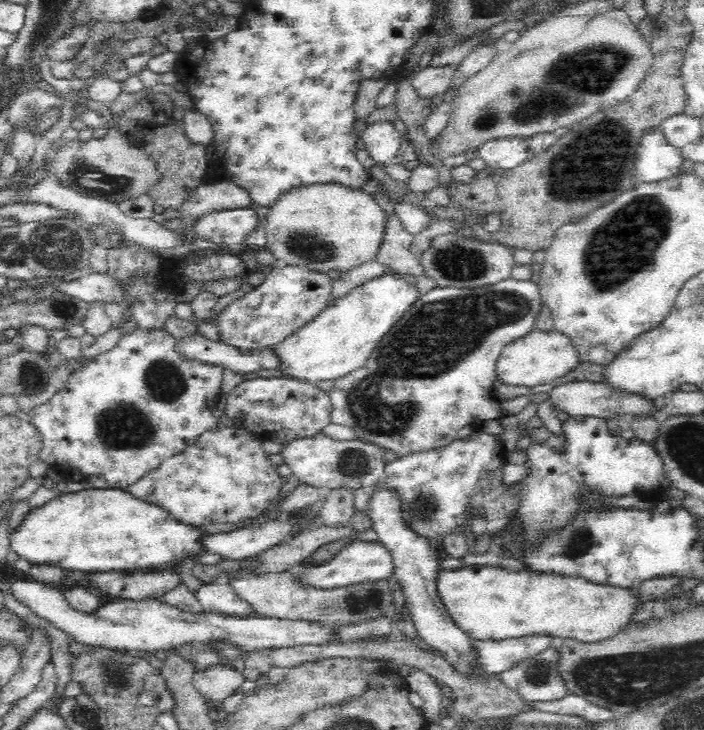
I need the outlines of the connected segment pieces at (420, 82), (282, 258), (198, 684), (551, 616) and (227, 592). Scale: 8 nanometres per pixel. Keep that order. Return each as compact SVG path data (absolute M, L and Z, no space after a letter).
M448 64L442 67L427 65L414 74L411 78L411 84L420 98L427 97L431 99L436 94L447 92L450 78L452 78L451 74L457 66L458 64Z
M338 183L309 184L289 188L288 192L277 196L266 214L265 245L272 252L277 264L302 266L327 274L336 270L346 273L375 258L384 232L385 216L376 201L362 189L353 189Z
M226 662L193 674L193 687L204 698L213 700L218 705L226 698L234 696L245 682L246 678L240 667L234 669L234 666Z
M478 563L476 566L472 567L462 567L461 569L456 570L441 570L438 572L438 593L450 613L450 617L454 619L454 623L458 625L458 628L461 628L471 640L492 640L501 641L506 639L520 638L524 636L549 636L555 643L559 643L566 638L575 640L576 642L584 642L588 644L594 644L594 642L602 642L602 640L610 640L614 636L618 636L626 626L633 624L632 616L636 614L636 610L640 610L640 606L645 605L649 606L652 601L656 602L656 599L650 600L650 602L644 602L640 599L640 595L636 593L636 589L618 587L618 585L608 585L596 583L596 581L591 581L586 579L586 577L571 577L571 576L562 576L554 572L538 572L534 569L528 570L508 570L504 567L493 567L488 564Z
M231 583L204 584L195 592L206 612L236 617L256 617L256 609L236 594Z

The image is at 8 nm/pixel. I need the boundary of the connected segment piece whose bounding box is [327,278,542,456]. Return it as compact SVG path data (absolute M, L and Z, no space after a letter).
M508 278L496 285L482 286L481 288L455 288L444 287L432 289L411 307L411 310L402 316L392 329L380 340L379 346L372 352L370 358L362 368L350 372L341 379L334 381L334 386L327 392L330 405L330 423L347 426L352 428L356 435L356 439L364 442L369 442L381 446L383 449L393 450L397 456L406 456L417 452L426 452L427 450L434 450L442 448L456 440L456 434L464 426L476 424L476 422L485 423L488 420L499 420L507 415L502 410L502 401L496 399L494 395L494 384L497 379L496 376L496 362L504 348L510 345L514 340L526 336L534 327L534 320L540 312L542 306L542 299L540 299L540 290L536 283L530 281L516 281Z

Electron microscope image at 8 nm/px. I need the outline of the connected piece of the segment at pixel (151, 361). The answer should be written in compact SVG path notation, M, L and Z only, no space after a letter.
M145 329L134 330L130 334L126 334L109 352L92 357L88 362L84 362L82 366L78 366L72 374L69 374L64 386L64 406L62 406L62 390L56 390L56 393L50 400L32 408L28 412L28 419L39 430L42 437L42 448L39 454L39 460L48 469L53 469L66 478L72 478L72 474L80 474L82 480L88 480L92 476L97 476L107 484L107 488L126 490L128 486L132 486L138 482L140 478L144 478L148 472L156 470L159 467L160 461L163 461L169 456L174 456L179 453L188 443L191 443L200 433L214 427L218 424L216 416L212 415L214 408L217 406L217 401L221 395L221 368L222 366L214 366L212 364L204 364L194 357L184 356L177 347L179 340L176 336L172 336L170 332L163 331L148 331Z

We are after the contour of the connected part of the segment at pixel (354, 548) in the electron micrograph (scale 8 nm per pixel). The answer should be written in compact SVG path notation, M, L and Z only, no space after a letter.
M356 540L348 546L341 548L332 560L315 564L310 560L305 560L290 573L294 573L295 580L301 586L313 586L314 588L331 589L338 587L347 587L360 581L375 581L382 577L391 577L393 573L392 557L379 542Z

